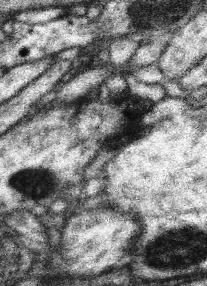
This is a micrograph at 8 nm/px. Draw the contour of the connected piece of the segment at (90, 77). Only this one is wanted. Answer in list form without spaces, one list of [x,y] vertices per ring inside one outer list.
[[[130,61],[124,65],[99,65],[82,69],[78,74],[72,75],[71,79],[64,85],[61,85],[54,99],[56,104],[73,103],[81,98],[88,97],[88,92],[96,86],[104,83],[105,79],[111,74],[118,74],[123,77],[125,73],[131,73],[136,65],[132,65]]]

